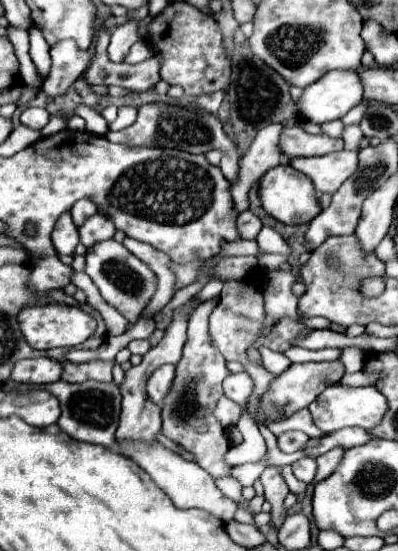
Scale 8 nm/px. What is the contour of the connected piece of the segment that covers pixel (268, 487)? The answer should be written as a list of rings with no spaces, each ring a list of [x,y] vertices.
[[[266,468],[262,472],[262,478],[260,478],[262,486],[264,486],[264,492],[266,492],[266,500],[272,504],[272,524],[278,528],[284,518],[286,518],[286,508],[284,508],[284,498],[286,494],[290,492],[288,486],[284,484],[284,478],[276,472],[276,470],[270,470]]]

